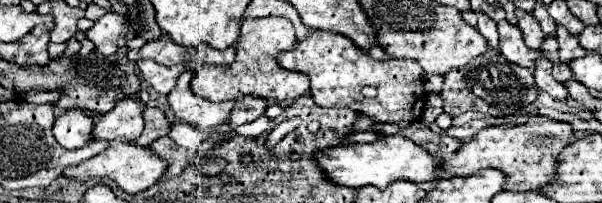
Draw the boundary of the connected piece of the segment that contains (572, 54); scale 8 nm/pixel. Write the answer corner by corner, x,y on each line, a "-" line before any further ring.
558,26
556,30
558,30
556,40
558,40
558,44
560,44
560,62
568,64
570,60
574,60
574,58
578,58
578,56
584,56
584,54
586,54
586,50
584,50
584,48
580,48
578,38
576,38
576,36
572,36
564,26

